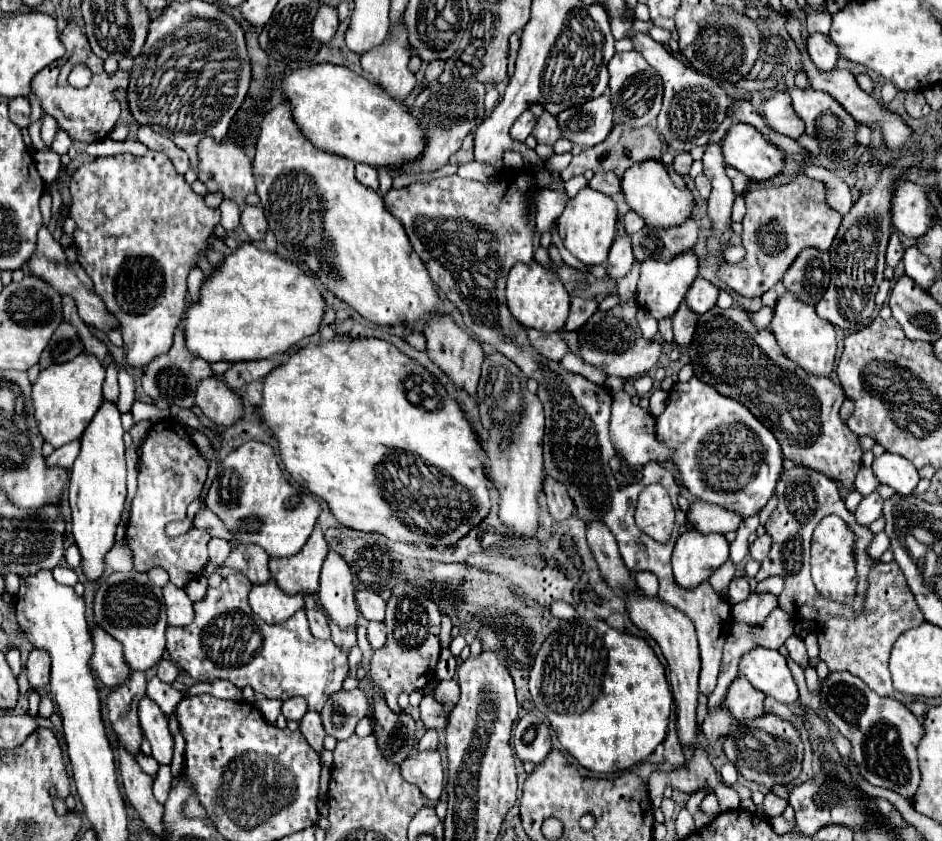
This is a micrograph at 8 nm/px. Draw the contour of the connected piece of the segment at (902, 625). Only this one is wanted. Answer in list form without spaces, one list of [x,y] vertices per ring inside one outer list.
[[[879,561],[871,571],[869,581],[871,581],[871,587],[869,587],[867,603],[865,603],[865,613],[855,619],[833,617],[827,621],[823,631],[817,633],[819,649],[821,649],[819,659],[825,661],[831,671],[849,671],[853,675],[859,675],[877,695],[891,697],[895,691],[891,683],[889,667],[887,667],[891,647],[903,631],[911,627],[919,627],[925,619],[911,591],[907,589],[905,577],[895,561],[891,563]]]

